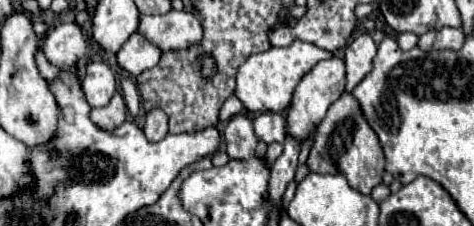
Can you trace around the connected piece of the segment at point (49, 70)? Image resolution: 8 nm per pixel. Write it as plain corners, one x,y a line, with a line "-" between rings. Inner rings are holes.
39,50
39,54
37,54
37,66
39,66
39,70
41,70
41,76
45,78
45,80
57,80
57,76
61,74
61,70
57,68
57,66
53,66
53,64
49,64
47,60
45,60
45,56
41,54
41,50

